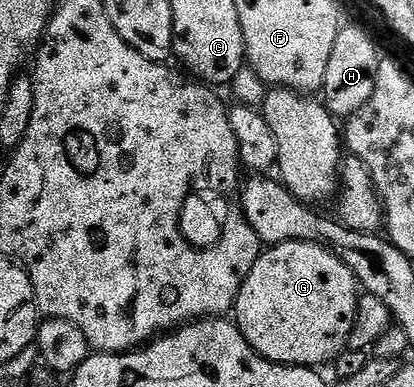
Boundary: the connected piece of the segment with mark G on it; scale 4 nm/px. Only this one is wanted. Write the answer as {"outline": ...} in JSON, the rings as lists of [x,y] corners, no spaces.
{"outline":[[[288,241],[266,248],[261,258],[251,267],[251,275],[243,283],[235,306],[235,324],[247,343],[259,356],[277,365],[322,367],[336,362],[347,349],[349,336],[357,318],[359,286],[357,276],[333,254],[315,243]]]}

